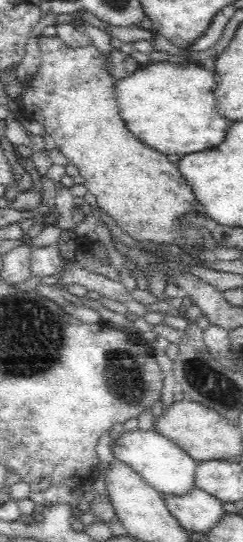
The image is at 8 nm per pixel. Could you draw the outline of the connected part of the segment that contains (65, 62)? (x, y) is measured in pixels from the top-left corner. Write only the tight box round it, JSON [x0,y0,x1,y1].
[16,30,214,250]

